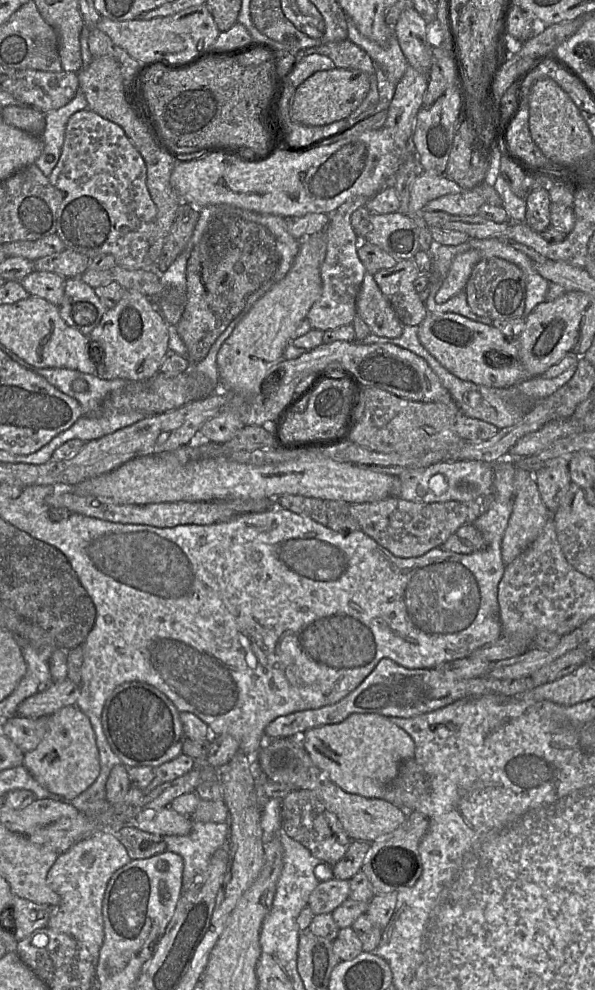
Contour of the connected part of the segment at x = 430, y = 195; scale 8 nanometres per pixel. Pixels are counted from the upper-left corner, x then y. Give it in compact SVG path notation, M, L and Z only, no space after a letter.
M420 168L420 174L415 178L410 190L410 211L421 214L429 201L462 191L463 189L456 182L448 179L445 174L441 176L431 175Z

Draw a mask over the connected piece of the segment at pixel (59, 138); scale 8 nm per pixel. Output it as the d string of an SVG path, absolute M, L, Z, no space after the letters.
M80 87L75 97L65 106L57 110L50 110L44 113L46 128L41 135L44 143L43 151L35 164L44 161L49 152L53 152L55 160L59 160L64 143L65 131L70 117L78 111L87 108L87 100Z

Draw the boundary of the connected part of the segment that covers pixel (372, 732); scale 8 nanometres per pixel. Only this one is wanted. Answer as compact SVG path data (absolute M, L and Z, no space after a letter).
M353 713L342 722L309 729L298 736L313 763L344 791L367 798L384 798L402 762L414 757L415 745L389 717Z

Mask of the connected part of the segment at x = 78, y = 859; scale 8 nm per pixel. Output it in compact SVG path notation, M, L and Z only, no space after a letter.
M103 831L60 853L48 872L47 883L61 900L58 906L51 906L47 928L72 936L89 954L95 965L98 963L104 940L102 904L108 882L118 869L131 860L113 831Z

